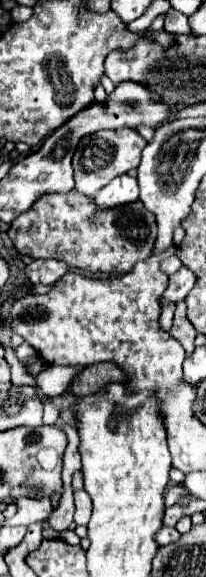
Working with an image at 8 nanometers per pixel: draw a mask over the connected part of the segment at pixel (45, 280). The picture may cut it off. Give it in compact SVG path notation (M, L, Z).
M35 259L31 265L27 265L27 275L31 279L33 285L49 285L59 281L65 273L69 271L69 267L65 263L59 263L55 259Z

